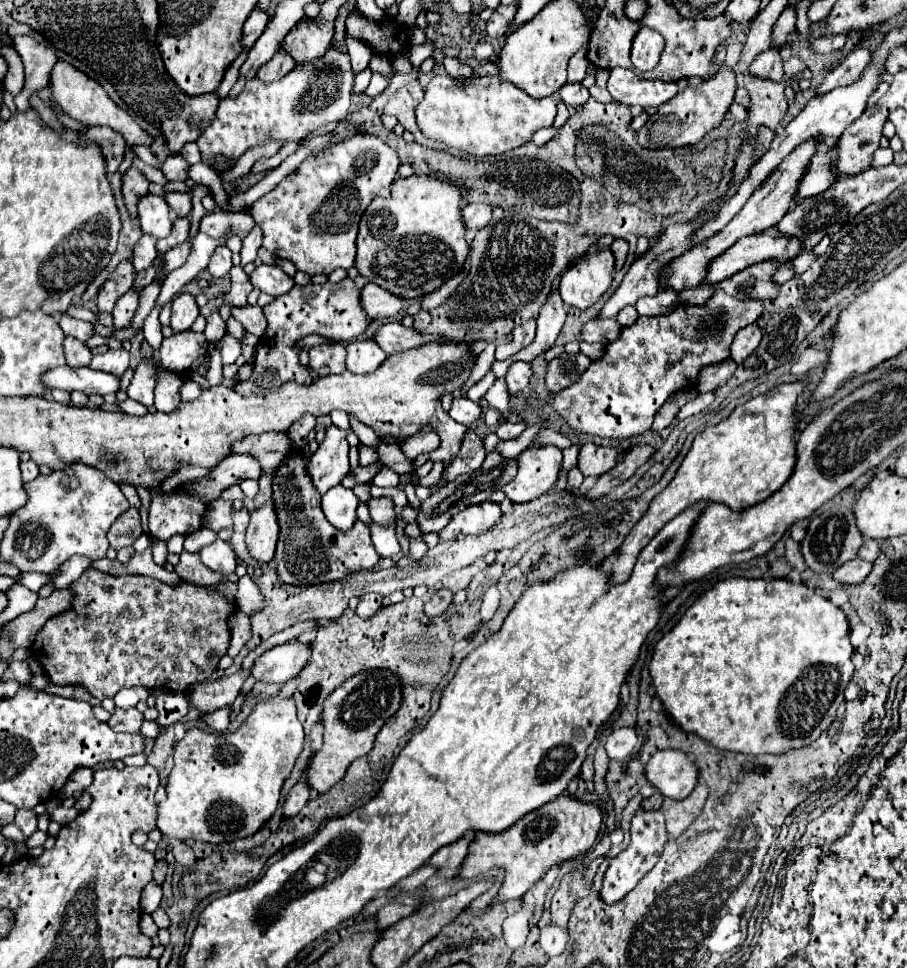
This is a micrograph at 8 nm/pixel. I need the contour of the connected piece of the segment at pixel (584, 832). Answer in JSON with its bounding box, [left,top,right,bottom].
[459,793,601,899]

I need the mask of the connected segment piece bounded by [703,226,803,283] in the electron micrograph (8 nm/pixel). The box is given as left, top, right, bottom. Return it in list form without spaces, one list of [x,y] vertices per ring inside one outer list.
[[[773,226],[760,233],[739,239],[733,247],[729,247],[725,253],[721,253],[717,259],[713,259],[709,265],[709,273],[707,273],[703,283],[719,283],[719,281],[723,281],[723,279],[727,279],[727,277],[731,277],[731,275],[735,275],[735,273],[739,273],[739,271],[743,271],[755,263],[761,263],[761,261],[789,263],[801,251],[803,251],[801,239],[791,239],[789,235],[783,235]]]

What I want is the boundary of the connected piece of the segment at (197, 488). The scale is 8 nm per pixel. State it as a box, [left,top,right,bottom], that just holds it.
[181,455,261,505]

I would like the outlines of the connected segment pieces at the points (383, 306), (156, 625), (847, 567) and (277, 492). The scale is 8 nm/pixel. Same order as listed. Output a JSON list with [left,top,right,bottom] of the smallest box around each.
[[361,283,405,323],[31,569,235,699],[833,559,873,585],[273,457,379,585]]

